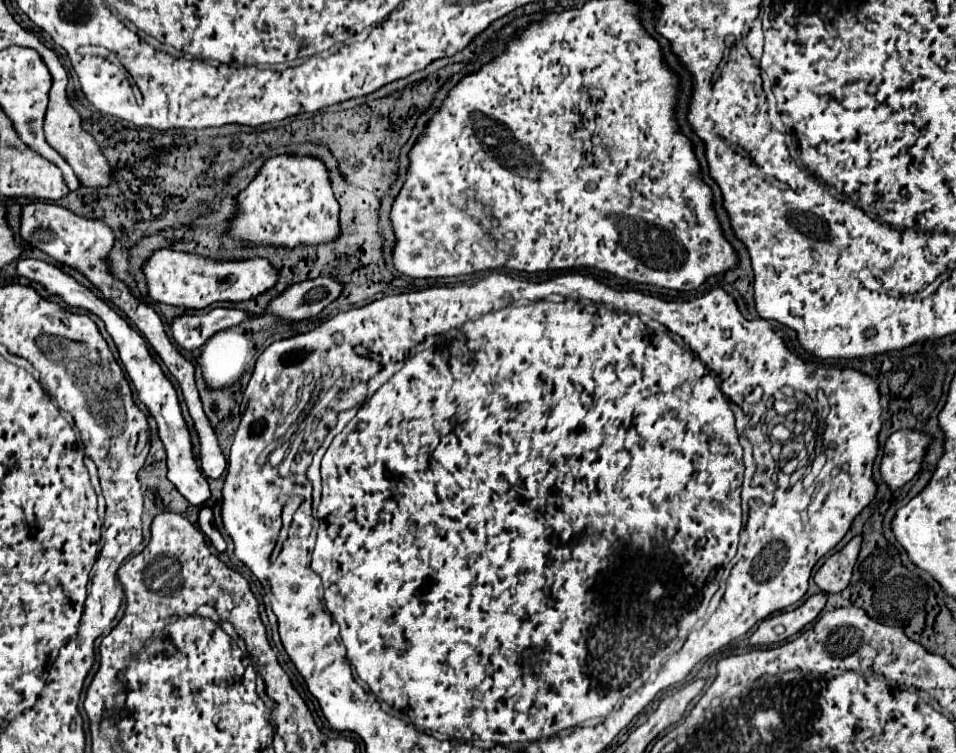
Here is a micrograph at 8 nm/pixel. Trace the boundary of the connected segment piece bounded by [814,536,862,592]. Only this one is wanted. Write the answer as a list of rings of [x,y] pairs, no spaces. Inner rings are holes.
[[[854,536],[840,552],[832,554],[822,568],[816,572],[814,580],[822,592],[842,592],[852,578],[852,568],[856,564],[862,546],[862,536]]]

